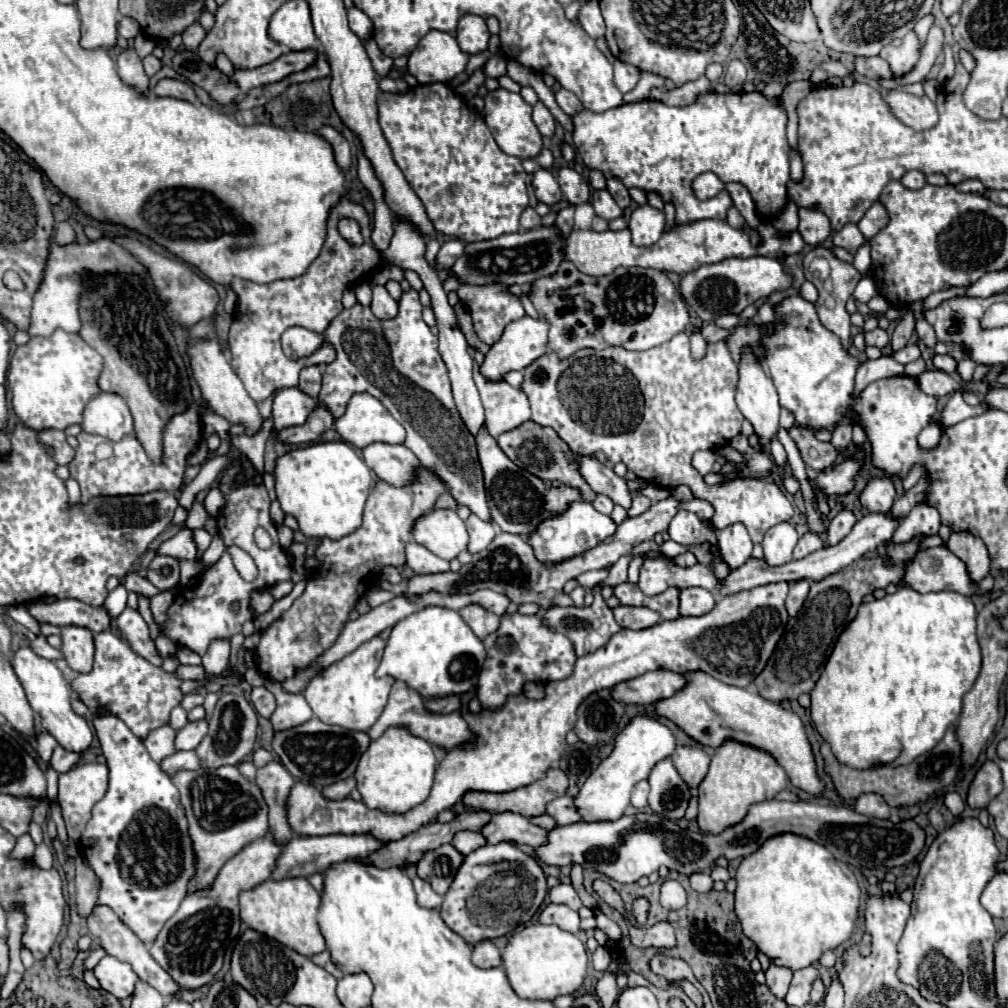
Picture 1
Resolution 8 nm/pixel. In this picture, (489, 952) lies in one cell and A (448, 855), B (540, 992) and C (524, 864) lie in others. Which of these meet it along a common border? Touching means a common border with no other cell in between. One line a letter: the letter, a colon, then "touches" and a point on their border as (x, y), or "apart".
A: apart
B: touches (501, 957)
C: touches (485, 940)

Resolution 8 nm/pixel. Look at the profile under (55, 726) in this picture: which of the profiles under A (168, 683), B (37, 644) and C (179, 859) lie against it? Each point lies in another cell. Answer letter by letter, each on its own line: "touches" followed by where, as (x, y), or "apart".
A: touches (69, 687)
B: touches (40, 655)
C: touches (92, 726)

